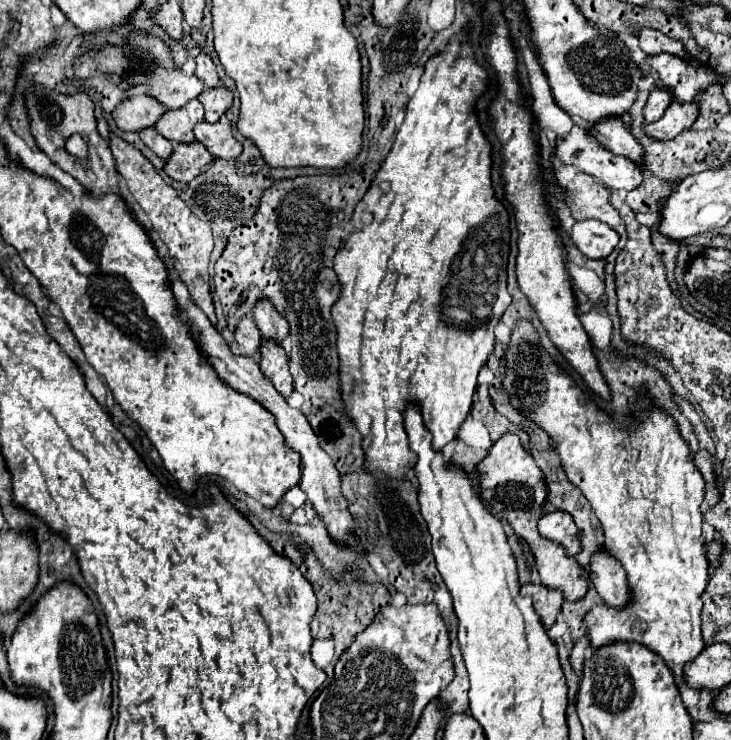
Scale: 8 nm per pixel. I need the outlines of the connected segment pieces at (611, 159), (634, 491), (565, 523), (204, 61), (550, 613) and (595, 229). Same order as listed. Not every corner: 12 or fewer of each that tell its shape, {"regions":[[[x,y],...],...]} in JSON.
{"regions":[[[586,129],[558,137],[556,157],[608,189],[632,191],[642,169]],[[506,347],[510,403],[550,435],[628,573],[584,617],[674,675],[704,649],[704,479],[644,399],[620,431],[540,349]],[[554,511],[538,521],[544,539],[562,545],[566,555],[580,551],[570,513]],[[206,53],[196,57],[196,77],[210,89],[220,85],[216,65]],[[538,583],[522,585],[520,593],[534,599],[544,629],[560,611],[562,593]],[[576,221],[572,239],[588,259],[606,259],[620,235],[600,221]]]}

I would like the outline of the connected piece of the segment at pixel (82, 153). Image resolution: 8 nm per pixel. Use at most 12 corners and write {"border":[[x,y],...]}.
{"border":[[72,135],[66,151],[78,159],[86,157],[86,143],[80,135]]}

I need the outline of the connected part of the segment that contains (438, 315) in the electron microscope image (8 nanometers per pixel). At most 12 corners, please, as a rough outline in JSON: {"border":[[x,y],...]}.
{"border":[[456,35],[334,257],[364,469],[458,437],[510,305]]}

